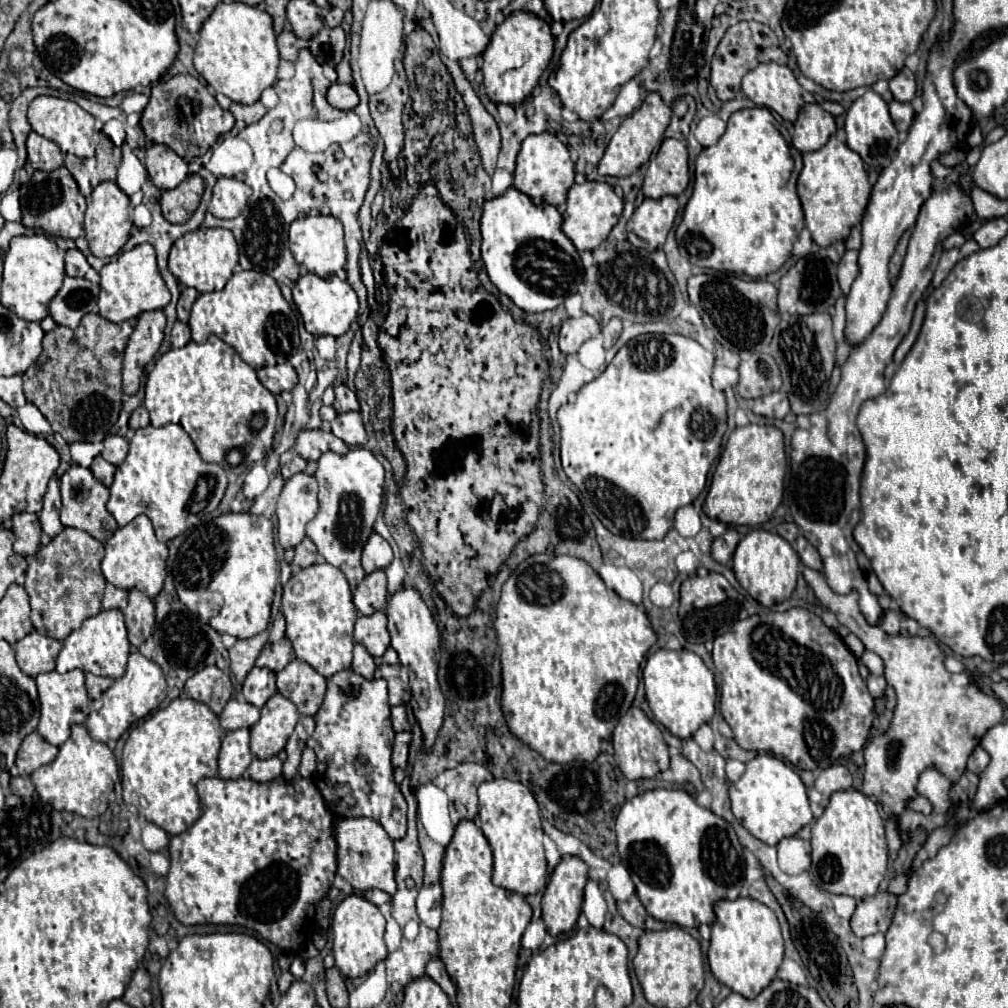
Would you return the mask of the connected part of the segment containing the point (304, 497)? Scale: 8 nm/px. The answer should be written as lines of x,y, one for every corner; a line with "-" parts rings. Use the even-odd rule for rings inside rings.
307,473
293,475
277,501
277,531
283,549
295,549
303,541
305,527
317,515
317,509
317,479

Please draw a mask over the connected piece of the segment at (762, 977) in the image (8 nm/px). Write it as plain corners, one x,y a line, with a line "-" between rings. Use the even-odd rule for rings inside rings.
751,897
717,901
707,959
711,973
719,979
719,983
747,999
757,997
773,981
783,961
783,937
775,913

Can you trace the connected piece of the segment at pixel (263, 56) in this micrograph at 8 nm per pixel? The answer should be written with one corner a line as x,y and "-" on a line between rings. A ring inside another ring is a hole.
219,3
199,31
193,57
197,73
217,91
235,103
255,103
263,89
277,81
279,51
275,43
273,19
267,11
245,3

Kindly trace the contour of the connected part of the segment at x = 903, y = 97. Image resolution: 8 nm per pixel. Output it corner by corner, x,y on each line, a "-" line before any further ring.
903,67
891,81
889,81
889,89
891,93
895,95
897,101
911,101
915,97
915,91
917,91
917,81
915,81
915,75

